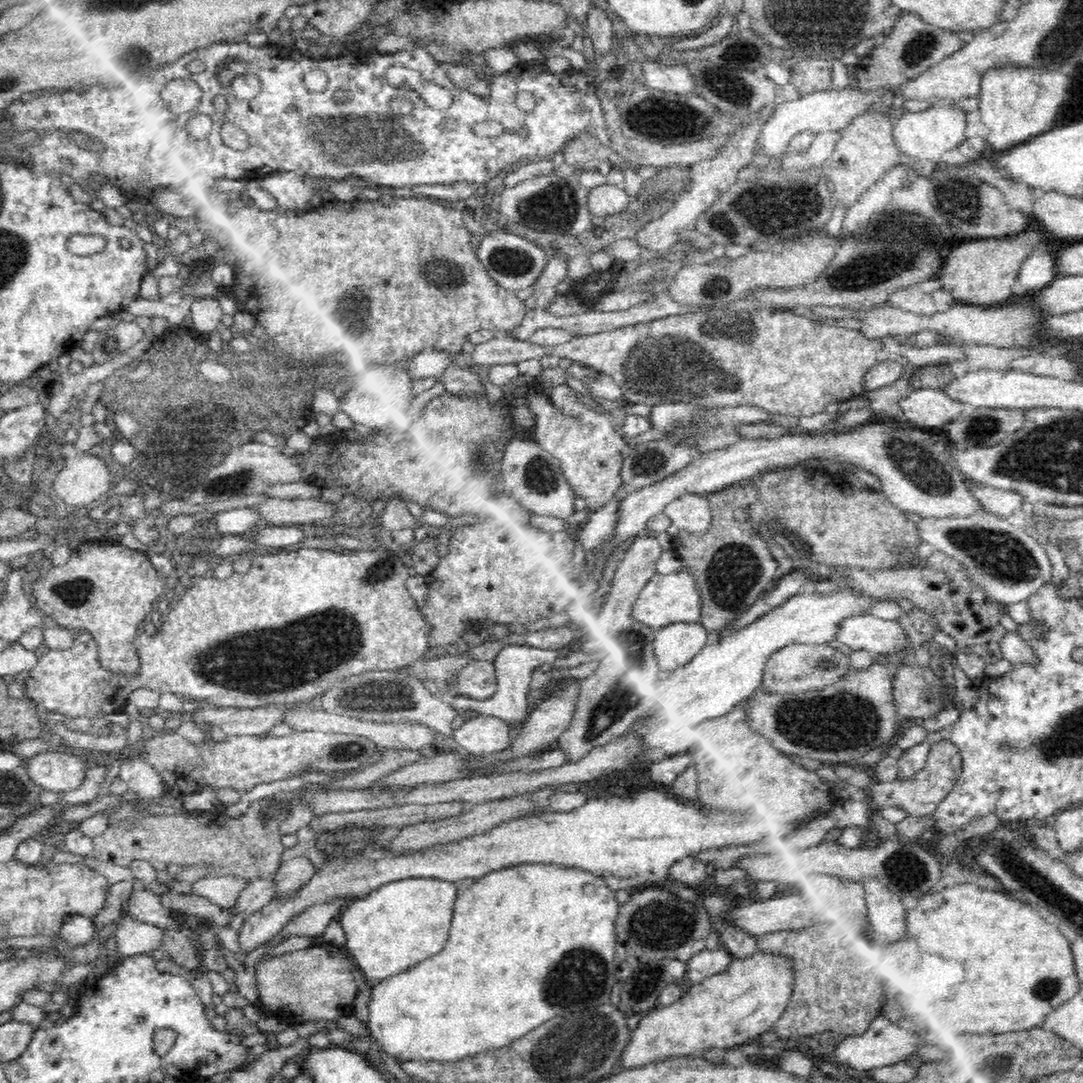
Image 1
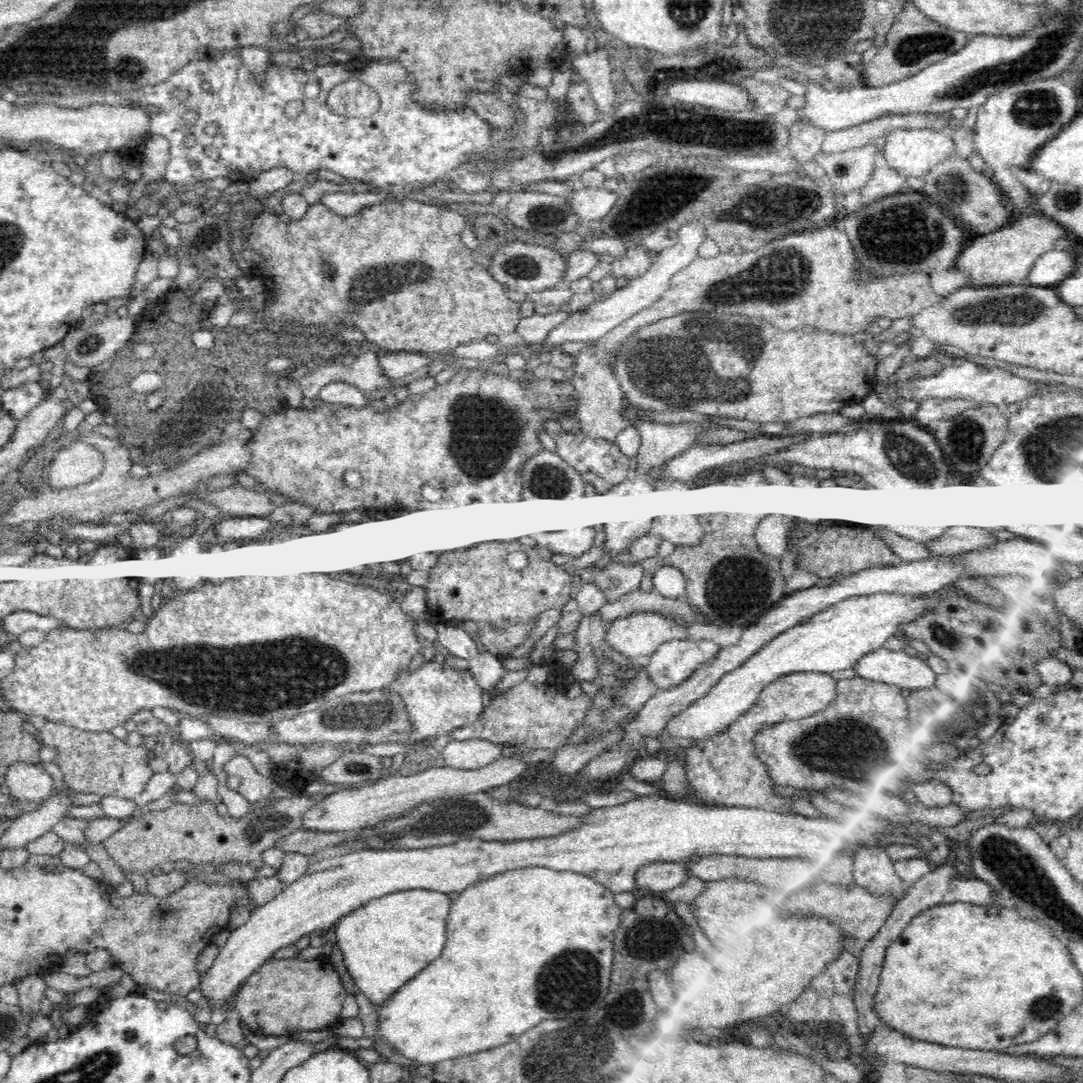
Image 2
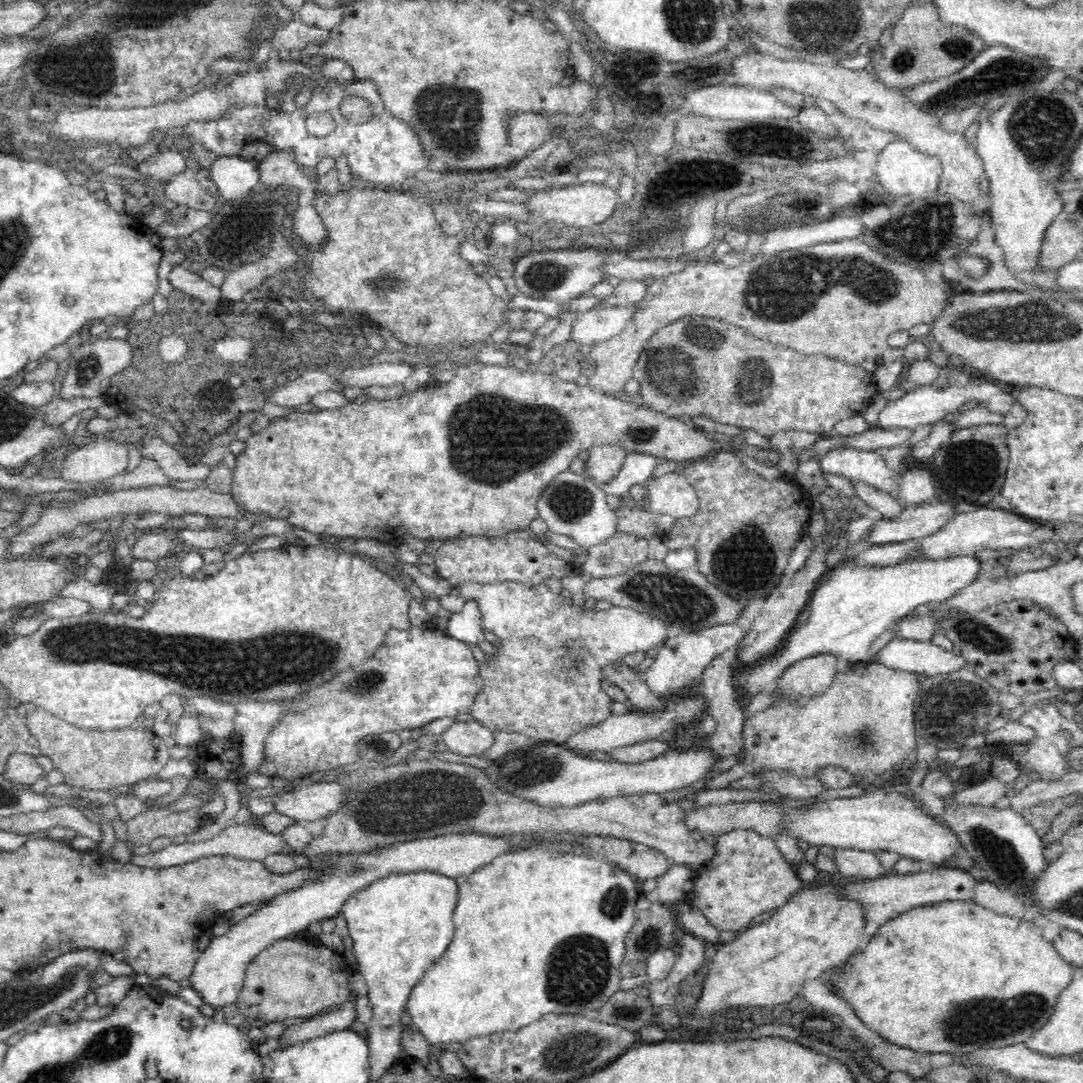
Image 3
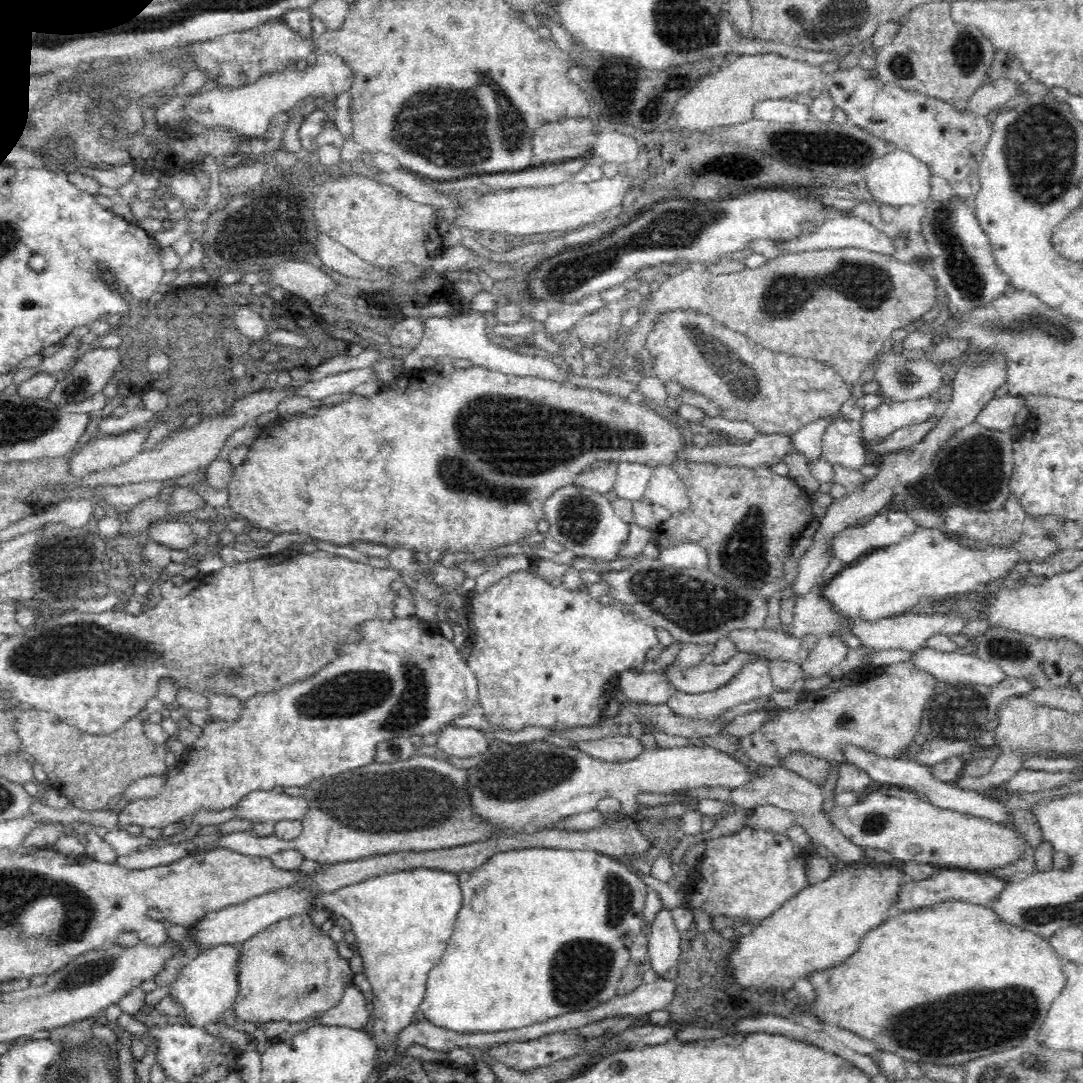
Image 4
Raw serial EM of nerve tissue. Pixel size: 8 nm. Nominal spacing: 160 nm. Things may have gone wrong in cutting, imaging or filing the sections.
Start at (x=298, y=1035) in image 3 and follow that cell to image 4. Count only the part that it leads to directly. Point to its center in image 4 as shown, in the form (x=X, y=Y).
(x=353, y=1011)

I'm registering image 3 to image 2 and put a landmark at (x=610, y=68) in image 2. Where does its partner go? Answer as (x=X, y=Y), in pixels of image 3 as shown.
(x=616, y=68)

